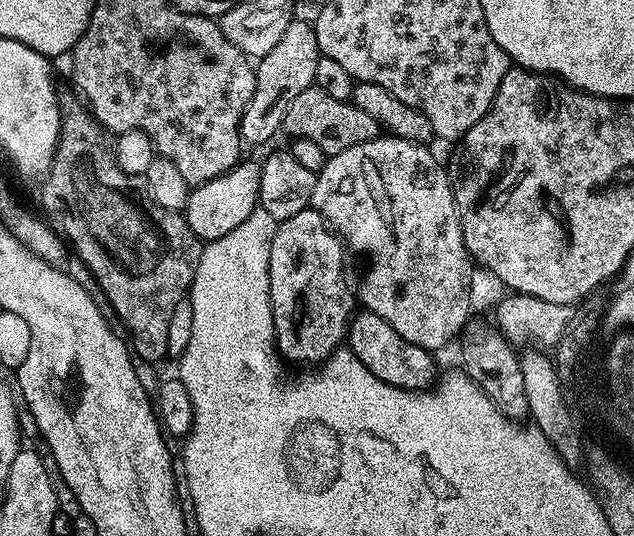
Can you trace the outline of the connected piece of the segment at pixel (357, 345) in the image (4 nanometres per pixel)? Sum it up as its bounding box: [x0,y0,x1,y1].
[347,310,439,391]

